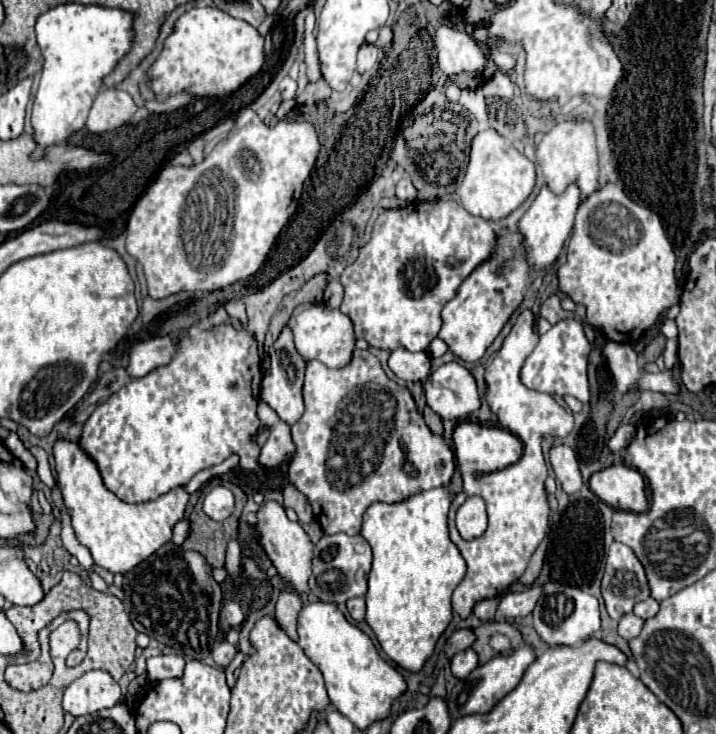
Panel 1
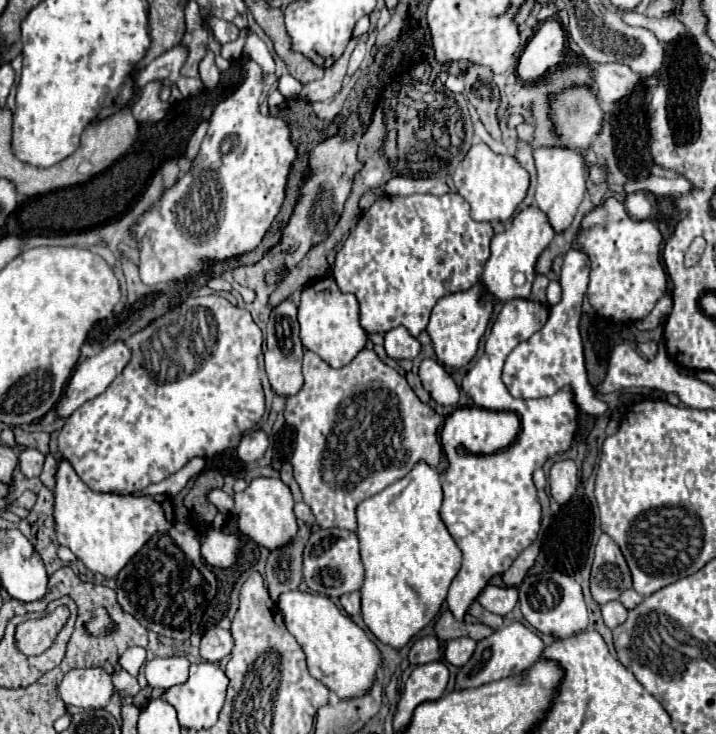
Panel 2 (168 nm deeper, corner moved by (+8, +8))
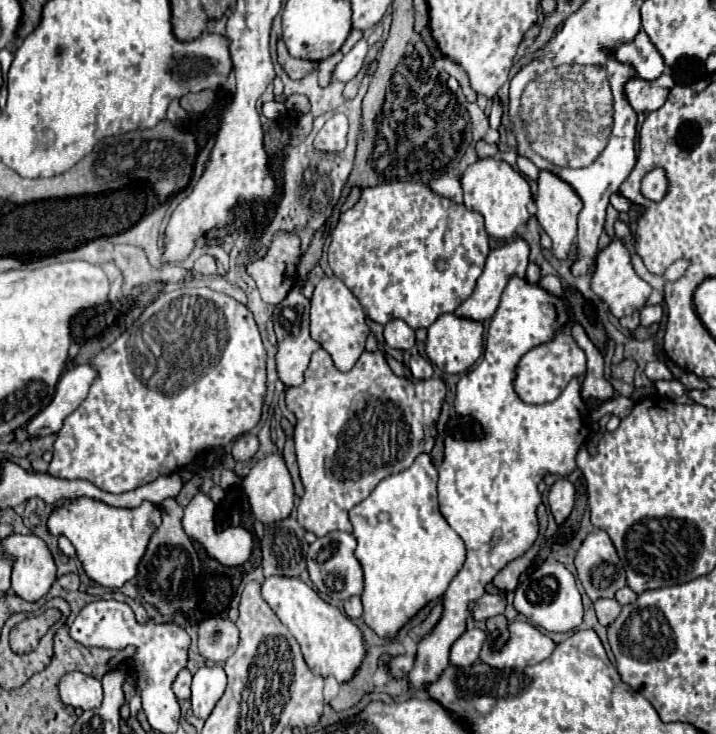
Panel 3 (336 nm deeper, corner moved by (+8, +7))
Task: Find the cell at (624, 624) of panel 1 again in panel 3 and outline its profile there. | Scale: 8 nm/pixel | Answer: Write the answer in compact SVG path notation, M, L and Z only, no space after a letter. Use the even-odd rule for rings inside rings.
M598 599L594 601L594 609L598 615L598 621L608 627L618 615L620 615L620 603L616 603L616 599Z

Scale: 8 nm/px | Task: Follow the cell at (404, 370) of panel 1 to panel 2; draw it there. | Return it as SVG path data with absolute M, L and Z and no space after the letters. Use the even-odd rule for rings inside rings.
M398 326L398 328L390 330L390 332L386 332L384 350L386 350L388 358L414 360L420 354L420 342L414 336L410 336L406 328Z

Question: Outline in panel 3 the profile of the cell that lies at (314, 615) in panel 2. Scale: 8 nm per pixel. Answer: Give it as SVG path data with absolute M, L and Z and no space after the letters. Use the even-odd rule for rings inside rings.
M266 577L260 585L262 599L272 607L278 619L288 627L302 647L304 661L316 675L334 675L340 683L354 677L364 659L364 639L360 629L334 605L320 599L320 595L300 577Z

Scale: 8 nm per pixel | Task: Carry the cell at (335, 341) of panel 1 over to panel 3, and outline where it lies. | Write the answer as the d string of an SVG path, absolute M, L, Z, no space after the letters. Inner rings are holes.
M326 275L316 285L314 295L312 295L312 309L310 309L310 333L312 333L312 339L318 341L322 349L326 349L332 355L340 371L352 369L360 353L364 351L364 343L370 333L366 319L364 319L364 309L360 307L358 299L350 293L350 289L338 277Z

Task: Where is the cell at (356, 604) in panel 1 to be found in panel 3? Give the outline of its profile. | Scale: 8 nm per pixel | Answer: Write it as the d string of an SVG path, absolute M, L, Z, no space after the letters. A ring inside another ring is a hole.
M350 597L350 599L346 599L346 601L344 601L344 611L346 611L346 615L348 615L350 619L362 617L362 601L360 601L360 597Z

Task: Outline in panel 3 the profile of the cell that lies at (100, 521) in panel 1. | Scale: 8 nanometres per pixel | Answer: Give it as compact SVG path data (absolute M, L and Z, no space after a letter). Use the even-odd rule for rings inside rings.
M86 497L72 499L48 521L50 531L54 531L56 535L66 535L70 539L84 567L84 573L92 581L108 589L120 589L126 581L136 577L140 559L158 525L160 509L152 503L142 503L134 509L116 509Z

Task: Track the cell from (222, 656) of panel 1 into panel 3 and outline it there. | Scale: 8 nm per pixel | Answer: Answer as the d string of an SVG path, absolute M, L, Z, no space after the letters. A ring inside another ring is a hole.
M212 617L198 627L198 649L206 661L224 663L238 647L238 629L230 619Z

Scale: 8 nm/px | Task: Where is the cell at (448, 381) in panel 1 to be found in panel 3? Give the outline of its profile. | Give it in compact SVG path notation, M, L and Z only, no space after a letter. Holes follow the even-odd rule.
M412 355L408 367L410 367L414 379L420 379L422 381L422 379L430 379L432 377L432 365L422 355Z

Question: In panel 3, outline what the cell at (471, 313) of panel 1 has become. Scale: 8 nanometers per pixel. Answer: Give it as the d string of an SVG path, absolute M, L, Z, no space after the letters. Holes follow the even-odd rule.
M452 313L440 315L432 327L428 327L426 339L426 355L438 369L446 373L464 373L468 371L476 359L482 355L482 325L466 319L458 319Z

